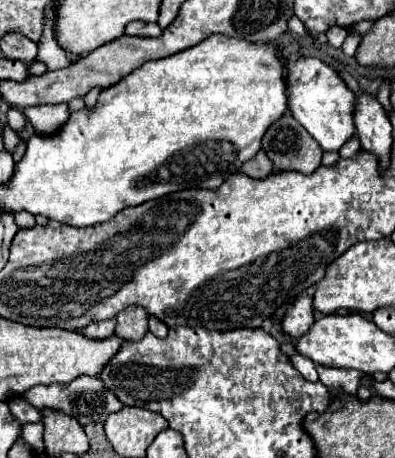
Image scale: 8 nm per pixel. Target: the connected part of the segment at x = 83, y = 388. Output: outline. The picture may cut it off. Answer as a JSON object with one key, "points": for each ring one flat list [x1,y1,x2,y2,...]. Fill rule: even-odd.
{"points":[[78,376,70,384,50,384,50,386,34,386,28,392,24,392,24,398,36,406,38,410,48,406,54,410,60,410,64,414,74,416,82,426,94,424,94,422,106,422,106,416,112,412,118,412,124,408,124,404,102,384,102,380,92,378,92,376]]}

